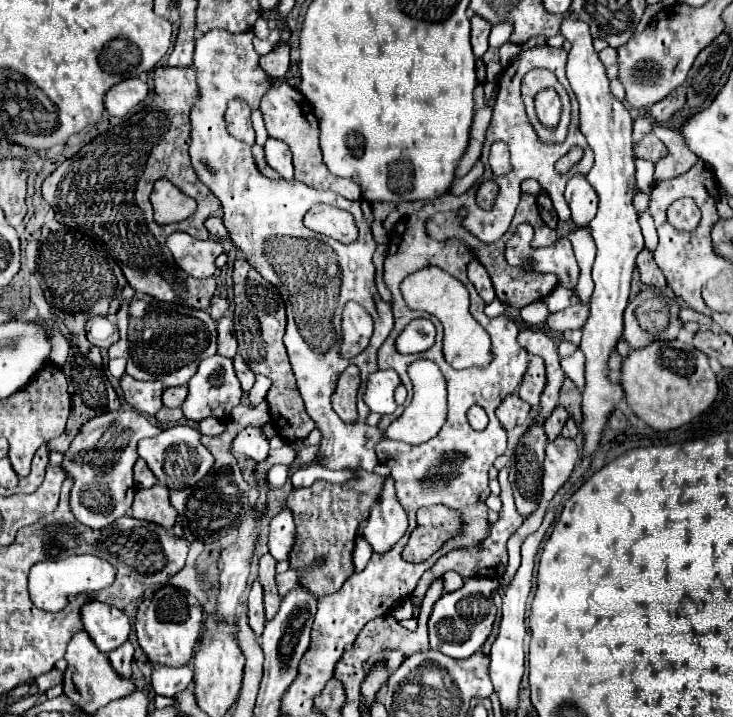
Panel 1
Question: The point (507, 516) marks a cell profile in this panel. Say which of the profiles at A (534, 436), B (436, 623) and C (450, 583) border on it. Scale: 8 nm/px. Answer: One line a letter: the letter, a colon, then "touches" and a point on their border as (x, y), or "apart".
A: touches (508, 478)
B: touches (482, 577)
C: touches (456, 572)

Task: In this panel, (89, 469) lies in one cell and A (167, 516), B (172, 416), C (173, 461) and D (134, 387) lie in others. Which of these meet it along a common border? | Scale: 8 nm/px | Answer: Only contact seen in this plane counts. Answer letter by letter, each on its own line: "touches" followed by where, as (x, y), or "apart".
A: touches (133, 501)
B: touches (155, 422)
C: touches (143, 438)
D: touches (141, 412)

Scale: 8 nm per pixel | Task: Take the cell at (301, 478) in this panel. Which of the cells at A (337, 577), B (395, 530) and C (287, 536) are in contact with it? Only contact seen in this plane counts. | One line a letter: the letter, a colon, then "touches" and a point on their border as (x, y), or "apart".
A: touches (327, 480)
B: apart
C: apart

